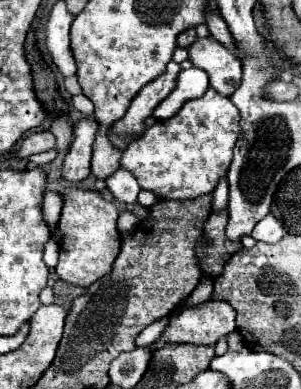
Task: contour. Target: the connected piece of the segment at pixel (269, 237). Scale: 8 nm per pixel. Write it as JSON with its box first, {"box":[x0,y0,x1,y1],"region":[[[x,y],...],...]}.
{"box":[251,213,285,243],"region":[[[269,213],[267,217],[263,217],[263,219],[255,225],[255,229],[253,229],[253,233],[251,233],[253,239],[263,241],[263,243],[277,243],[283,235],[285,235],[283,225],[281,225],[271,213]]]}

